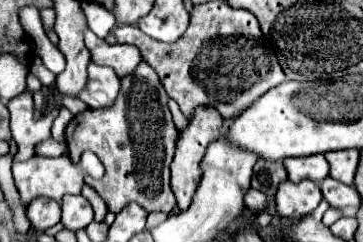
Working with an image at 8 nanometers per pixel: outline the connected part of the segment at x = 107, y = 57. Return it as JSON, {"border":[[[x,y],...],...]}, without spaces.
{"border":[[[85,31],[85,45],[91,51],[93,63],[113,67],[117,77],[131,73],[141,61],[141,53],[135,45],[109,45],[107,41],[99,39],[93,31]]]}

